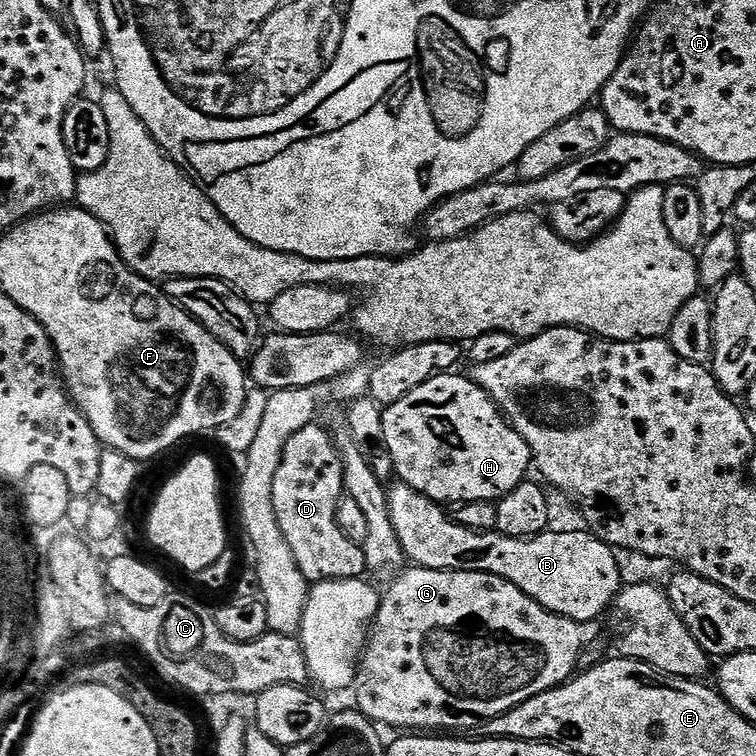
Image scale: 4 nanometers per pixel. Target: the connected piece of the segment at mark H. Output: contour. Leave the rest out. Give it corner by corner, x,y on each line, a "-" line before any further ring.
445,374
422,382
418,390
410,390
394,406
383,409
386,446
394,458
396,476
441,506
459,506
470,502
499,502
510,490
523,484
533,467
530,446
508,423
503,412
467,375

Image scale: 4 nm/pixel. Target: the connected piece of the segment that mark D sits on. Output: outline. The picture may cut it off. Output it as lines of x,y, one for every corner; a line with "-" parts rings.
313,422
307,424
302,430
298,430
298,434
294,434
290,438
290,442
286,442
286,450
282,450
282,462
278,466
278,474
274,474
274,490
272,491
272,501
274,502
274,510
278,518
278,526
282,530
282,534
286,538
286,542
290,546
290,550
294,554
294,562
298,562
298,570
302,570
302,574
310,582
319,582
322,580
354,580
365,575
366,565
364,562
363,547
354,542
350,542
350,538
346,538
346,534
342,534
342,530
336,521
336,505
345,499
346,489
344,487
344,467
340,461
340,452
336,448
336,441
331,431
327,432
324,428
319,428
319,423

